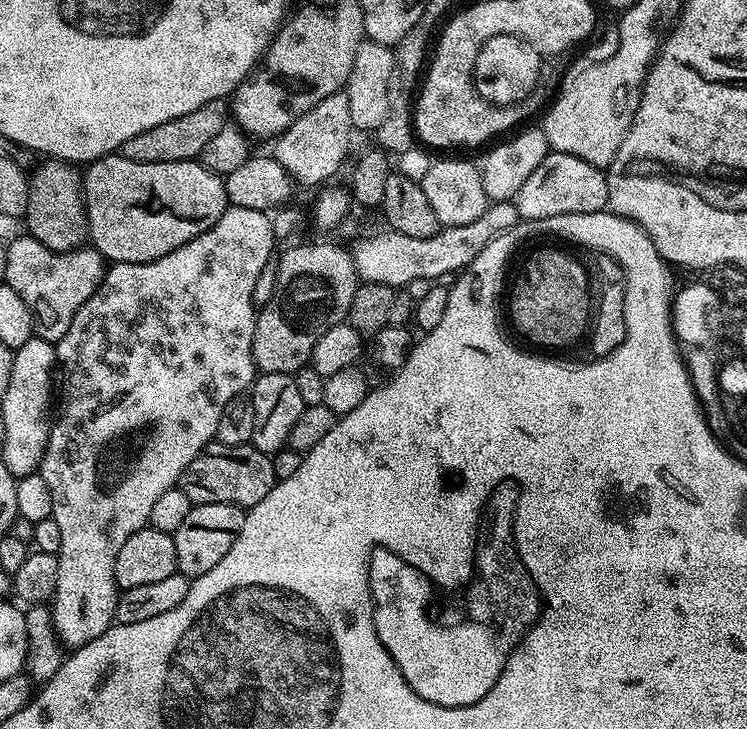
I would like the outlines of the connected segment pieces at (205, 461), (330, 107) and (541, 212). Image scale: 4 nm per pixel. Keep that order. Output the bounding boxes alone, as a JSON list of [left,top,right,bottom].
[[179,444,277,510],[274,90,354,186],[514,151,608,220]]

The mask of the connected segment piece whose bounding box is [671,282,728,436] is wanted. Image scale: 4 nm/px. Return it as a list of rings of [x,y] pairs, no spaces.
[[[696,282],[686,285],[673,295],[672,328],[676,336],[677,345],[684,357],[685,367],[691,382],[699,389],[701,401],[708,404],[709,423],[720,436],[728,436],[728,424],[724,424],[724,415],[720,412],[719,400],[716,400],[716,385],[718,372],[722,363],[722,332],[724,330],[723,299],[710,286]]]

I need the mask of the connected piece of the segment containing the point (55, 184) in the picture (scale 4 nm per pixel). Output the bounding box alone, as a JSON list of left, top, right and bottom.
[22,158,88,252]

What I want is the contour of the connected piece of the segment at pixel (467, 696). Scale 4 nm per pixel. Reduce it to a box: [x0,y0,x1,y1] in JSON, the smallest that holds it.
[368,545,536,708]

